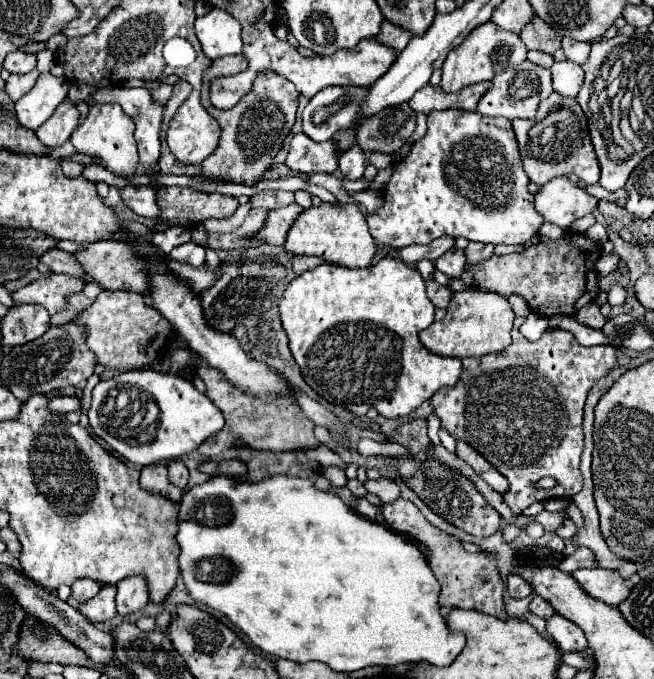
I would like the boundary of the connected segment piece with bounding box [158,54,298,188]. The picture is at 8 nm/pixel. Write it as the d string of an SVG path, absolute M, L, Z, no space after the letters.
M244 54L240 56L224 56L224 60L214 60L212 66L208 68L208 72L204 72L204 84L202 84L202 104L206 106L206 110L218 120L220 128L222 128L222 136L220 136L220 144L216 148L214 154L210 154L204 162L196 164L196 166L182 166L170 152L170 148L166 146L166 134L168 134L168 126L170 120L174 118L176 110L182 106L182 102L190 96L192 88L186 82L178 82L174 86L174 96L170 98L170 102L166 104L164 110L164 124L162 124L162 156L158 160L160 166L160 174L190 174L190 176L212 176L212 178L220 178L220 180L228 180L234 184L244 184L244 186L256 186L258 180L264 176L264 172L272 166L274 156L278 154L278 150L282 148L284 138L290 134L292 126L294 126L294 118L296 118L296 108L298 108L298 90L294 88L292 82L284 80L282 76L276 74L260 74L256 78L256 84L252 86L252 90L230 110L220 110L214 108L210 104L210 84L214 78L218 76L232 76L238 72L244 72L248 68L248 60Z

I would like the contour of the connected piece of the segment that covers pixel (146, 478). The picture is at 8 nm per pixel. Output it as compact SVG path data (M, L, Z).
M152 464L152 466L144 466L142 474L140 474L140 488L160 494L172 502L178 502L182 496L182 490L172 486L168 482L168 470L166 464Z

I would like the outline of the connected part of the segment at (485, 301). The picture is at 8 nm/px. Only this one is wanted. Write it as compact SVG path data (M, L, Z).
M456 292L446 308L446 316L440 322L434 322L430 328L420 332L422 344L438 354L452 358L466 356L486 356L502 352L512 344L512 322L514 312L508 300L496 292Z

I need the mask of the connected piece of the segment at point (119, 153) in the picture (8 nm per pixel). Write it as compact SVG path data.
M92 104L86 120L72 132L70 142L76 152L98 158L106 170L116 176L134 176L138 168L138 150L134 142L132 118L124 114L120 104Z

